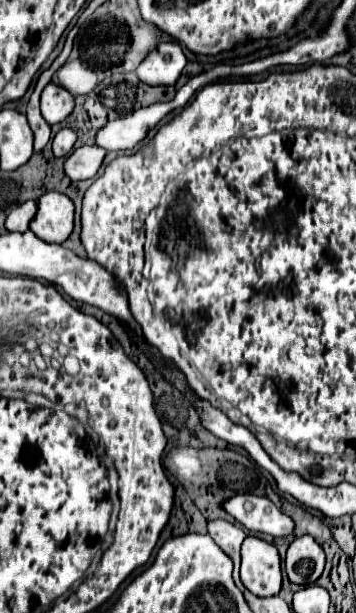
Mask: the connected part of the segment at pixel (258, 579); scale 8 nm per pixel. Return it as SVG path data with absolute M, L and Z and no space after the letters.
M249 535L241 547L241 581L257 597L277 595L281 589L281 561L273 543Z

